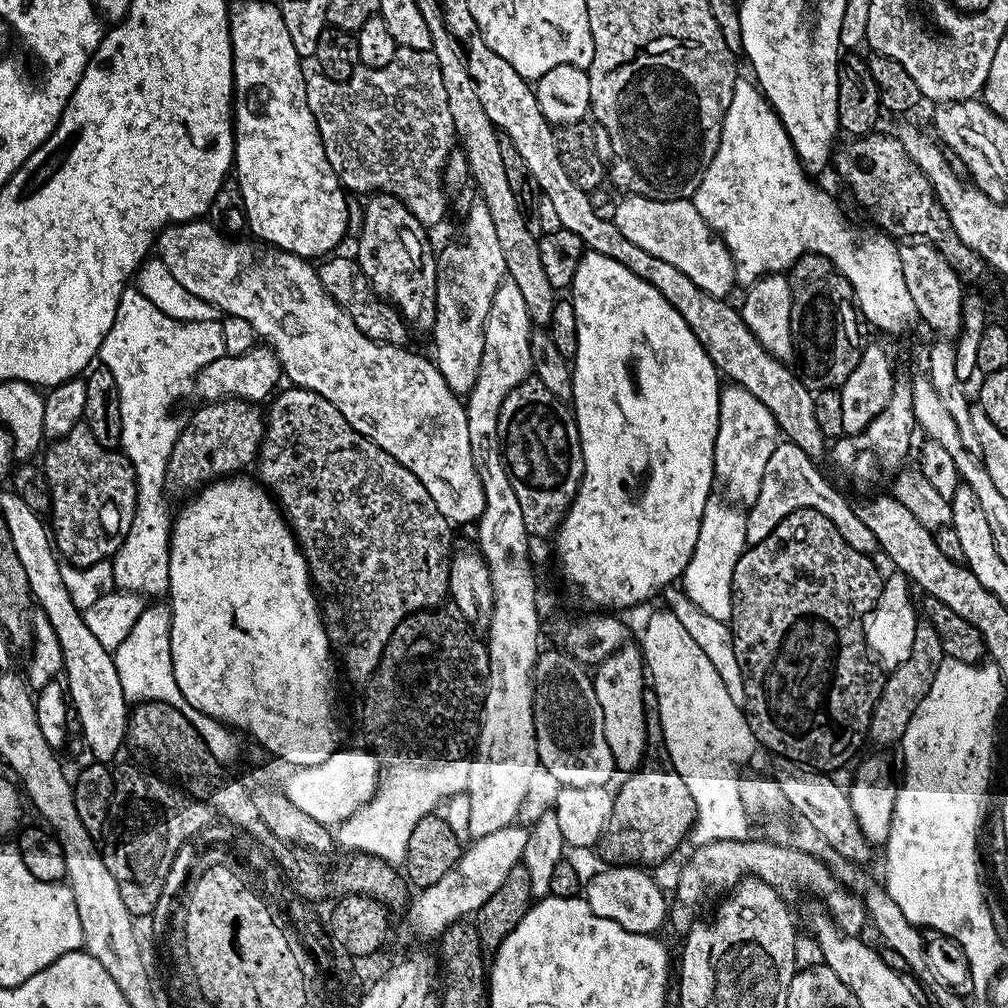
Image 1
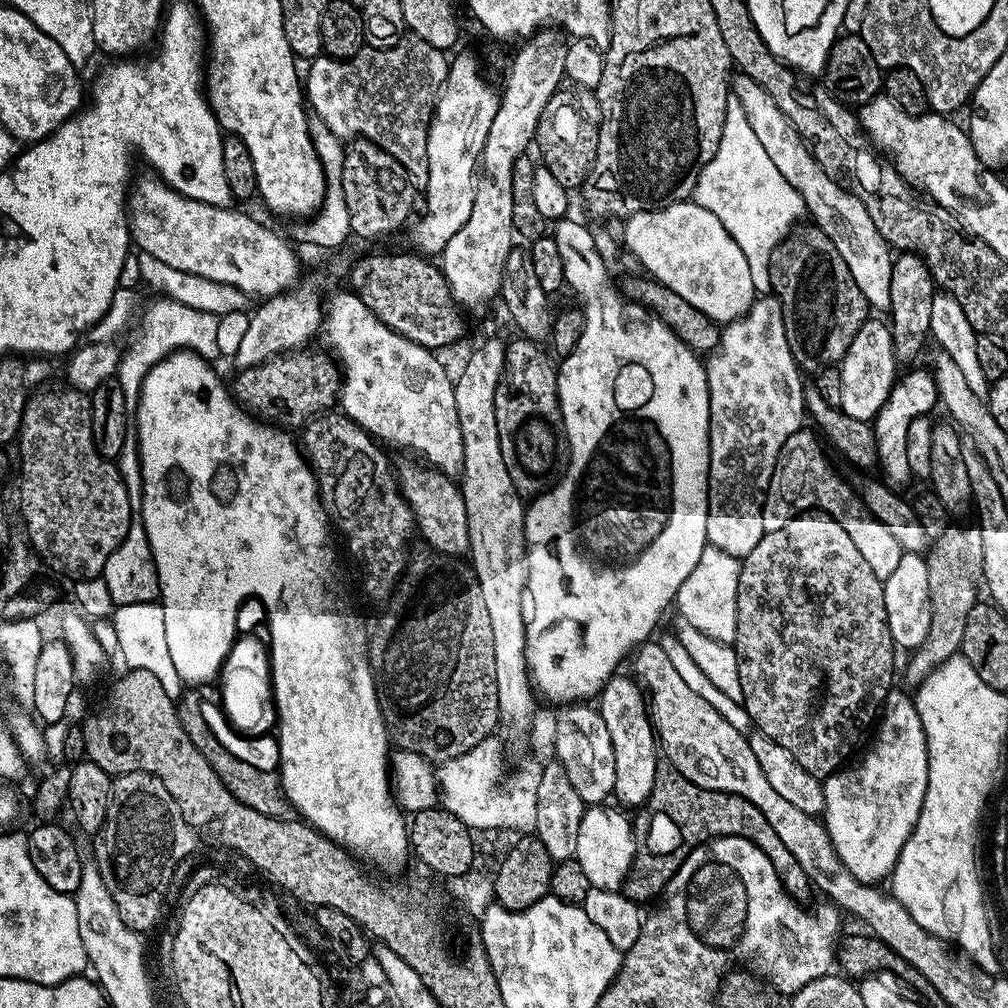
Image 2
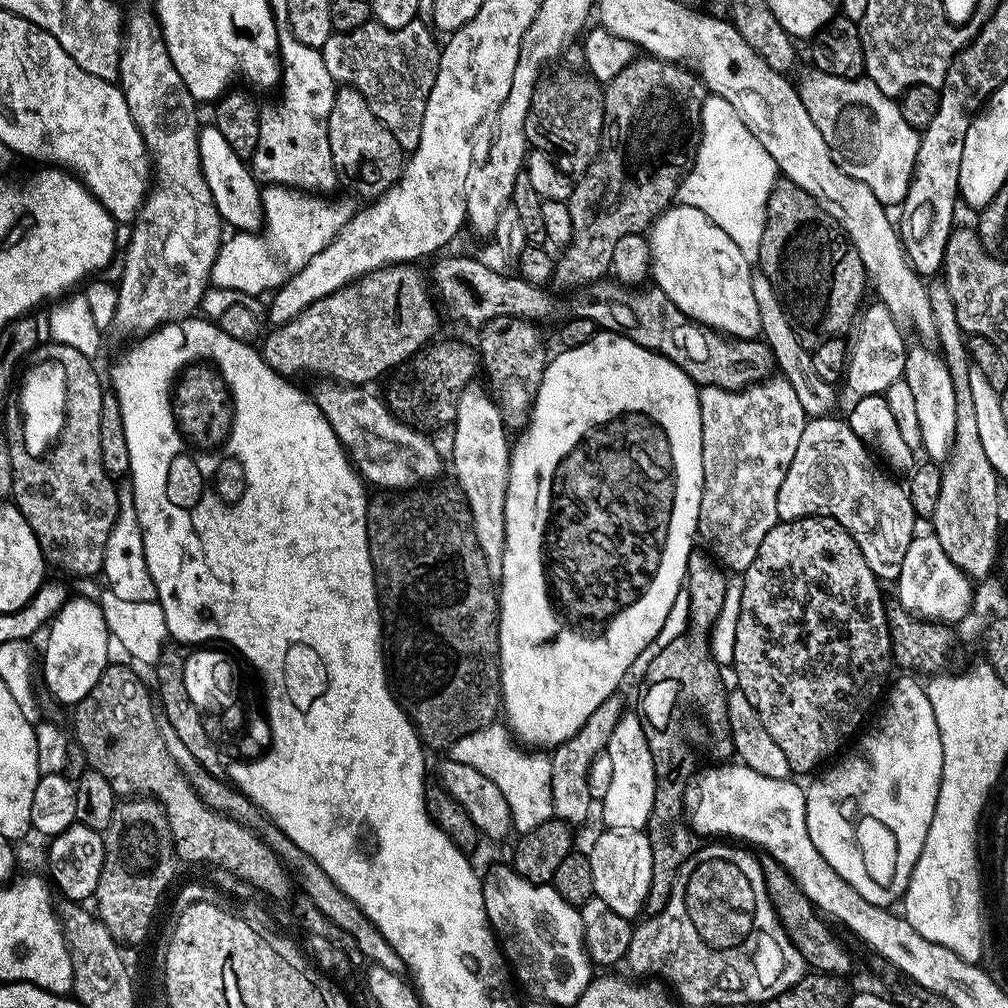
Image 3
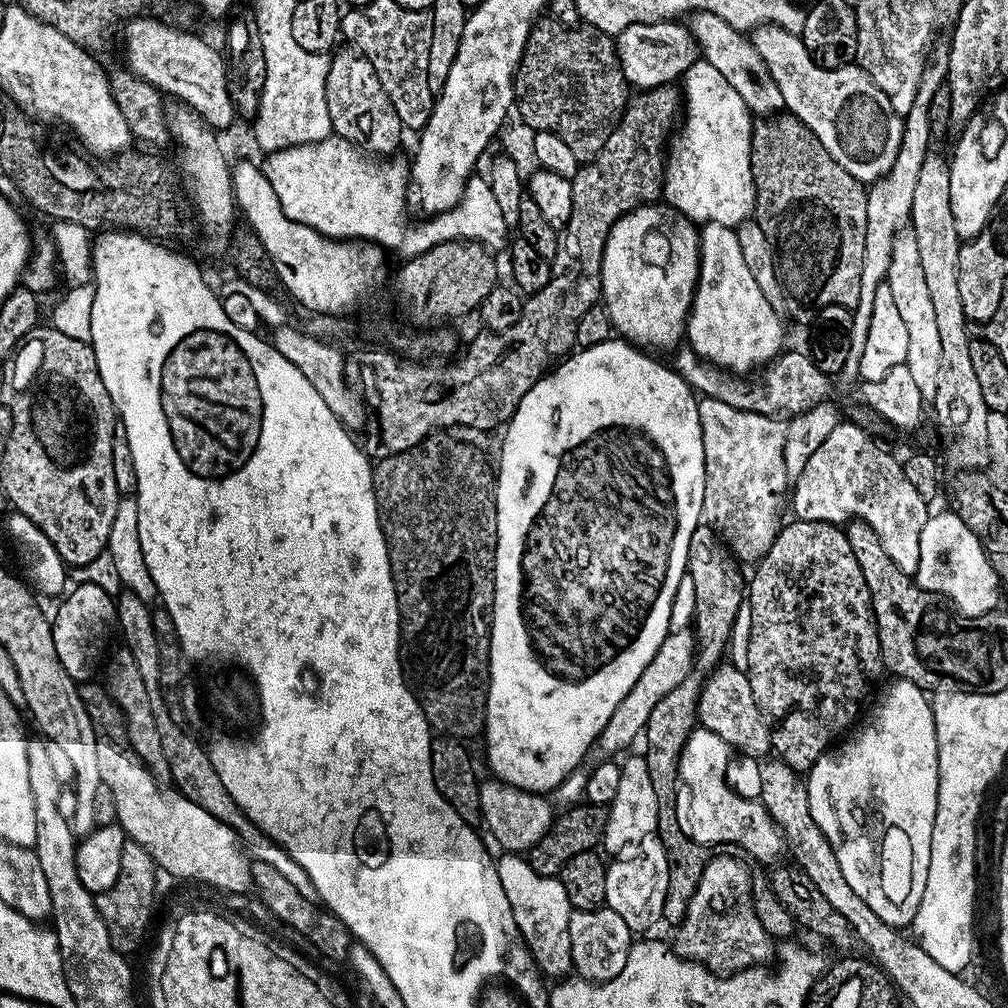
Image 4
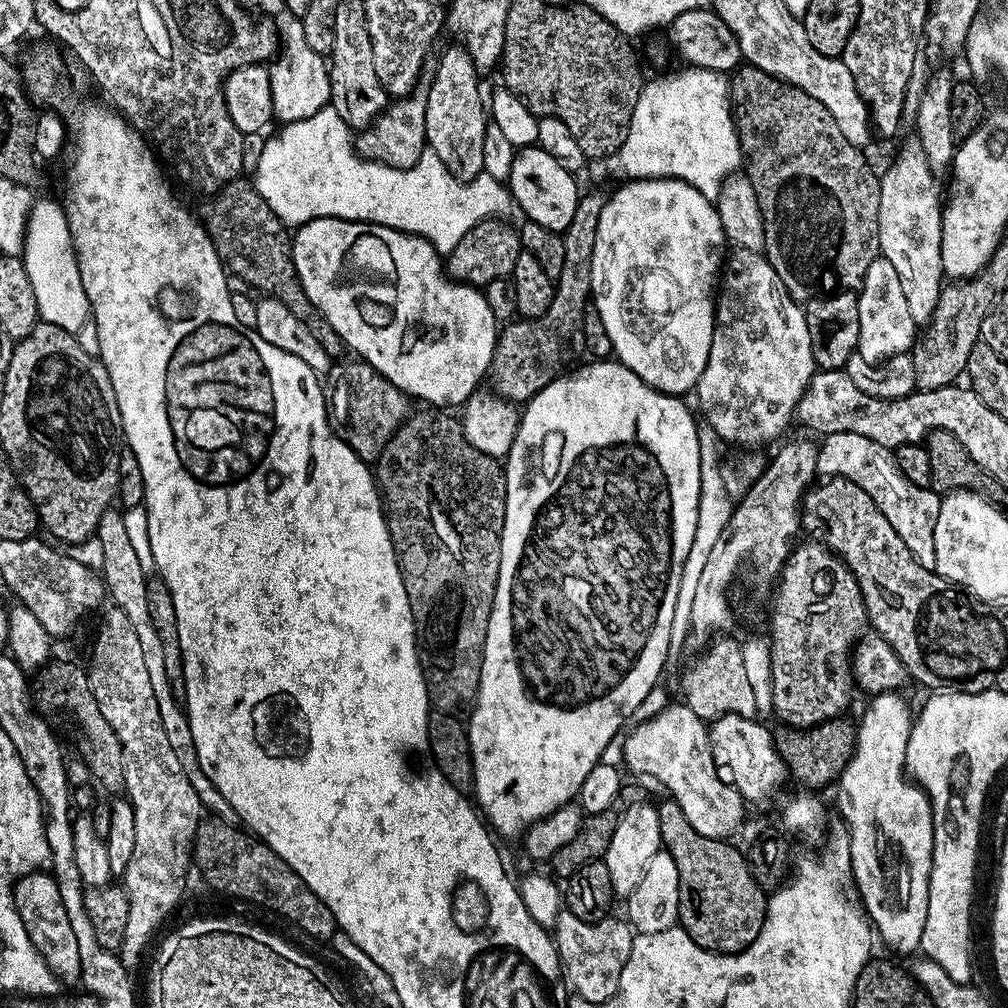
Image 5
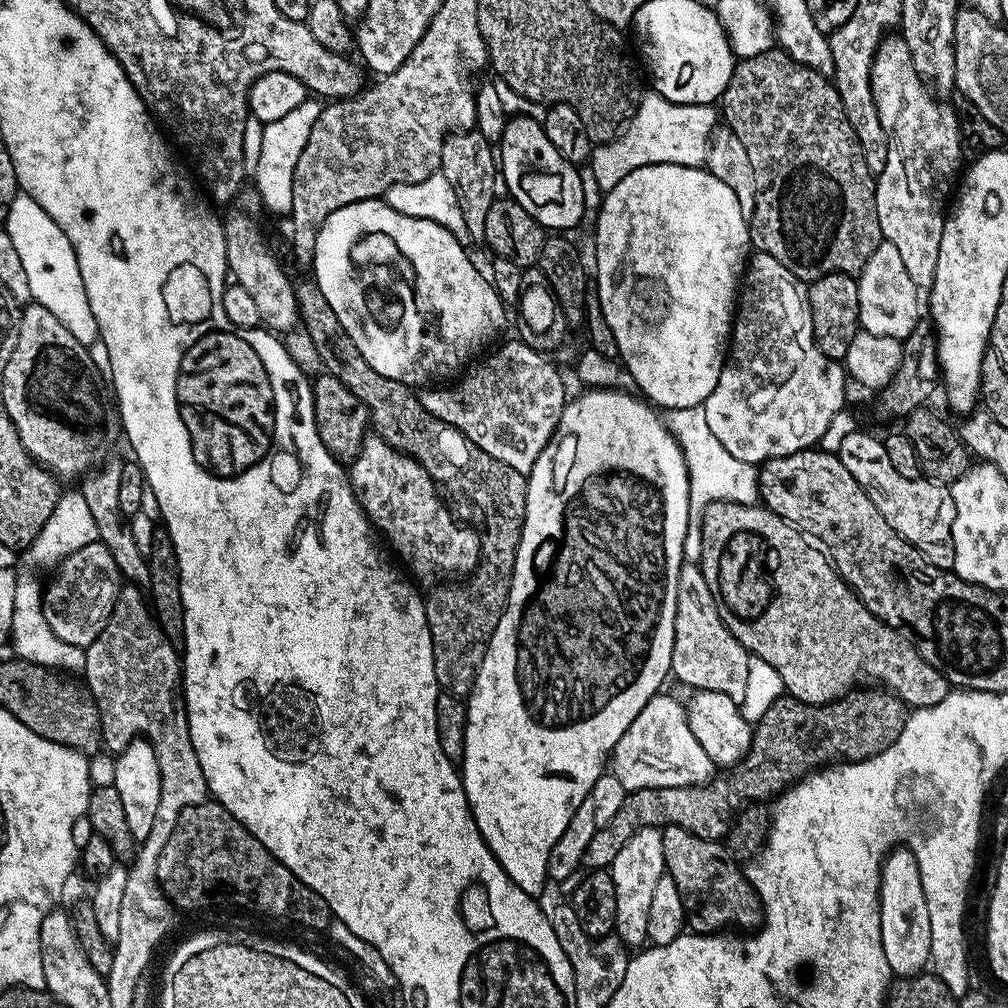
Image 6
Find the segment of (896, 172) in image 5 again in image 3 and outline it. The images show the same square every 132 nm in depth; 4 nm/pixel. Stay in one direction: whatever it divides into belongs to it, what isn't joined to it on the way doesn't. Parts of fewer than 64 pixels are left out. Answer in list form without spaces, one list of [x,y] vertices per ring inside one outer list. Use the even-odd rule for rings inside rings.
[[[916,344],[904,354],[904,374],[906,386],[914,398],[914,411],[918,414],[918,427],[922,430],[920,448],[927,459],[932,462],[943,462],[948,459],[954,446],[954,426],[957,422],[956,391],[947,365],[941,353],[935,347],[923,348]]]

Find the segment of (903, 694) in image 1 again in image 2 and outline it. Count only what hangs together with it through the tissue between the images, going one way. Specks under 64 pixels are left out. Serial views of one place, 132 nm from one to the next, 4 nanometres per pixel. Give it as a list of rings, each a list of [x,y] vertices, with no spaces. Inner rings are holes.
[[[950,526],[938,537],[935,537],[930,551],[927,553],[928,577],[930,578],[930,634],[911,653],[908,665],[904,668],[904,680],[911,686],[919,686],[928,675],[942,662],[946,662],[951,656],[960,651],[962,633],[966,630],[966,618],[970,618],[970,610],[978,603],[979,592],[982,592],[984,567],[982,566],[982,534],[979,527],[956,528]]]

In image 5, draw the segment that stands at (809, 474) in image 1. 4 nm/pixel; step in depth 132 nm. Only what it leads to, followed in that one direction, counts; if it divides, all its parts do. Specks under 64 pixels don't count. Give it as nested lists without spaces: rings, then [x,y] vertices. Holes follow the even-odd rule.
[[[830,434],[819,441],[817,450],[817,473],[821,477],[841,476],[866,490],[870,498],[886,514],[886,522],[898,530],[898,538],[906,542],[912,557],[923,568],[934,565],[934,522],[938,522],[941,497],[931,488],[919,488],[898,470],[891,448],[878,446],[862,434]]]

